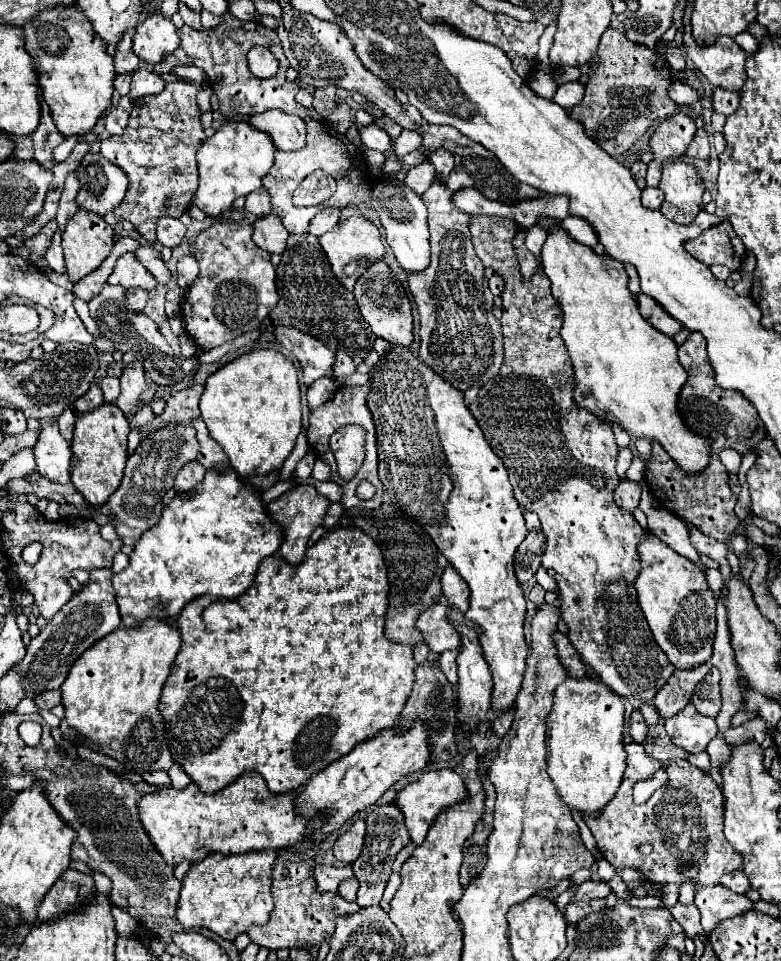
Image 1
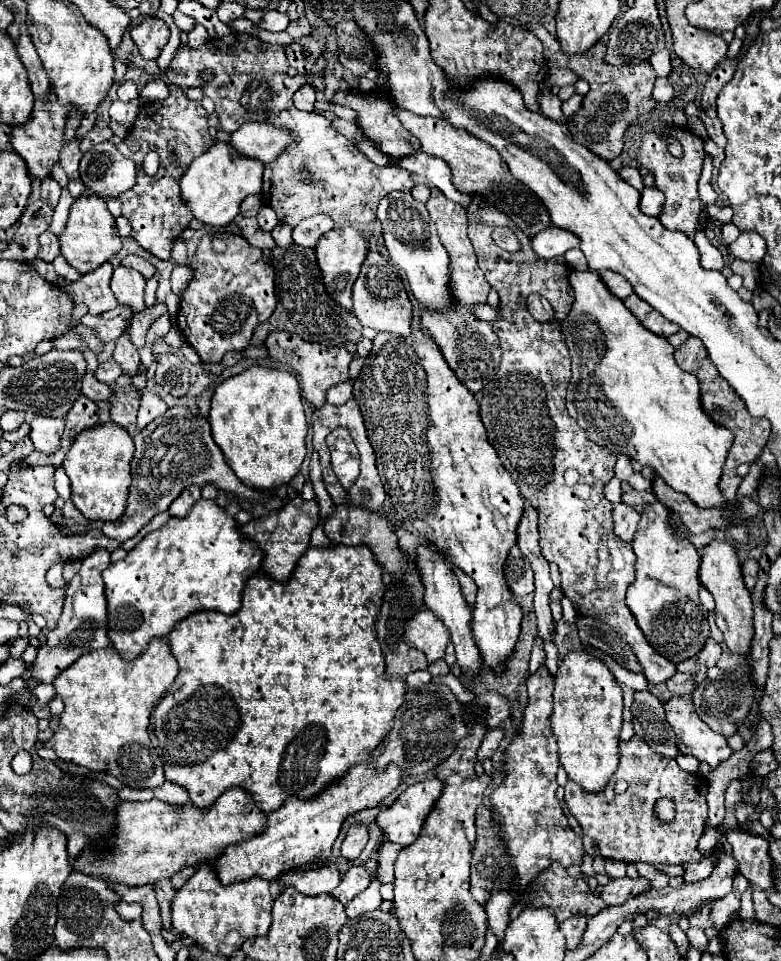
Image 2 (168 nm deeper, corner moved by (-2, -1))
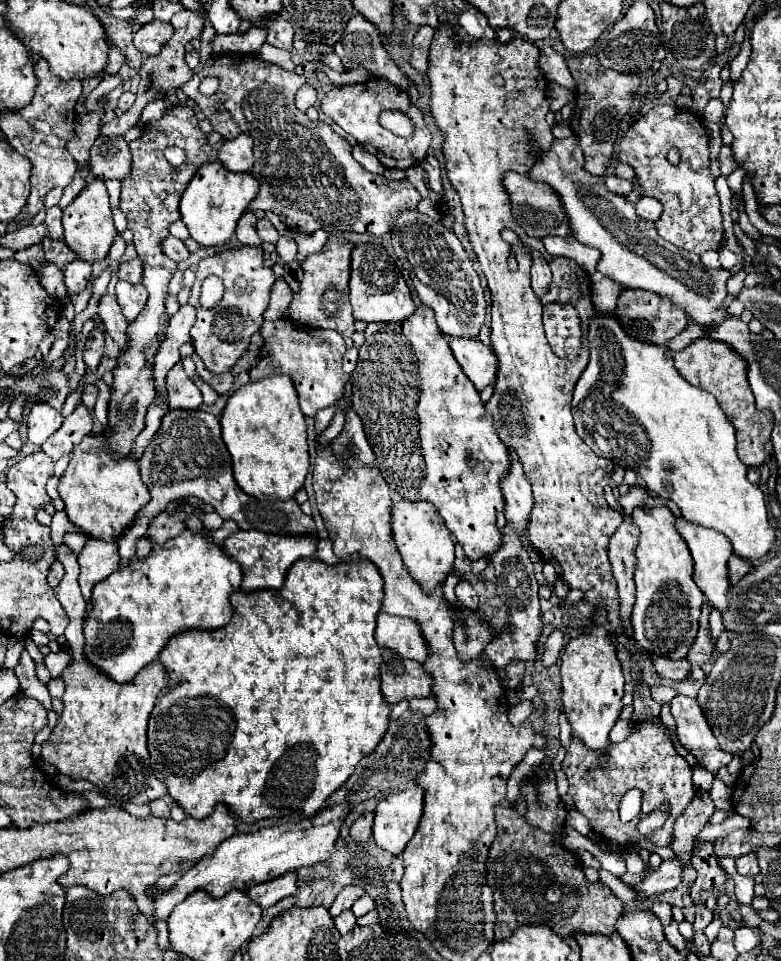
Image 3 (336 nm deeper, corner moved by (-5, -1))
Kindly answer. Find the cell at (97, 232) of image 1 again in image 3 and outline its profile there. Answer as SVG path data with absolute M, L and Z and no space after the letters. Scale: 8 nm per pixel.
M91 179L85 185L85 189L73 199L73 203L63 209L63 229L65 229L63 239L65 239L67 247L79 259L95 263L95 261L107 257L107 253L117 237L117 229L113 225L113 215L111 215L105 183L99 183L99 179Z

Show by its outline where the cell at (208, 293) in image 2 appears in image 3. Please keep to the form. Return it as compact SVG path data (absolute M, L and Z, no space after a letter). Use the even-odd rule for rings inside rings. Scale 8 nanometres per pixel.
M243 245L239 249L227 249L223 253L215 253L213 257L205 257L199 263L197 279L189 297L189 303L197 307L197 321L191 327L191 339L195 353L203 359L205 367L211 373L229 371L235 365L235 361L245 353L251 335L257 333L263 325L263 313L269 307L273 283L275 283L275 273L263 265L261 247ZM209 275L217 275L223 279L225 295L215 307L203 309L199 305L199 291L203 279Z

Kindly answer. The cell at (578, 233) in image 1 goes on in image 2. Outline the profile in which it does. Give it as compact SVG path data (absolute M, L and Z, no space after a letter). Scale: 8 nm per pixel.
M548 227L544 231L540 231L534 239L532 239L532 247L536 251L538 257L542 259L554 259L564 255L568 249L574 249L580 245L580 239L576 239L576 235L560 229L560 227Z

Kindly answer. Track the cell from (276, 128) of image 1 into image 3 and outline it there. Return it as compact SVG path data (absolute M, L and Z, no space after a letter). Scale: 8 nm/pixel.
M239 135L225 141L219 159L229 171L249 171L253 167L253 139L249 135Z

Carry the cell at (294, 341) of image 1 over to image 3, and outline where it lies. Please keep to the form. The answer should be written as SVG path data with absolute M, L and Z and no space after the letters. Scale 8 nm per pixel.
M265 321L261 327L263 347L259 353L259 363L249 371L253 381L263 379L271 373L287 373L291 375L295 389L299 393L301 411L305 417L313 417L319 409L333 405L337 399L345 395L345 385L349 383L349 375L343 373L341 361L347 351L343 337L339 331L323 331L323 329L305 329L291 321Z

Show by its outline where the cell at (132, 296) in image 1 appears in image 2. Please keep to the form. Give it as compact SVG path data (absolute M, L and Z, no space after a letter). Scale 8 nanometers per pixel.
M118 305L116 309L100 313L100 315L86 313L80 319L80 323L84 323L86 327L92 327L92 331L96 331L100 335L100 339L104 339L104 343L108 343L108 341L116 341L124 333L130 317L132 317L132 311L128 307Z

